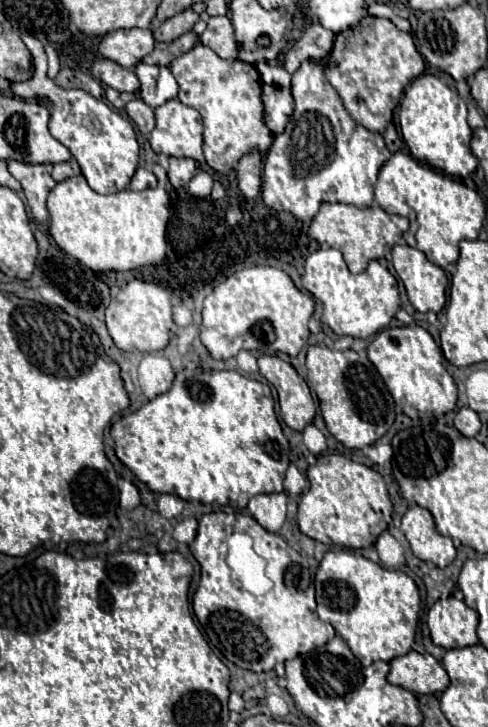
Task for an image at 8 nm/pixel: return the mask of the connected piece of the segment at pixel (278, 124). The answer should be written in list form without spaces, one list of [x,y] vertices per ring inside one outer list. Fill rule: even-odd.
[[[264,85],[262,103],[264,103],[264,123],[266,123],[266,127],[274,135],[280,135],[284,131],[286,123],[290,121],[292,111],[294,111],[294,101],[292,101],[290,89],[288,87]]]

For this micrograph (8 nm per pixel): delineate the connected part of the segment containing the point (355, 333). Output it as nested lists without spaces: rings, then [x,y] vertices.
[[[318,249],[318,251],[314,251],[304,263],[302,285],[318,301],[322,301],[322,305],[324,305],[322,323],[328,325],[336,335],[350,335],[350,337],[360,337],[360,339],[372,337],[374,333],[378,333],[378,331],[382,331],[384,327],[390,325],[390,321],[394,319],[394,315],[396,315],[398,307],[400,307],[398,281],[386,267],[382,267],[378,261],[370,261],[366,271],[354,275],[354,273],[348,271],[348,265],[346,265],[346,261],[344,261],[344,257],[342,257],[342,253],[338,249]]]

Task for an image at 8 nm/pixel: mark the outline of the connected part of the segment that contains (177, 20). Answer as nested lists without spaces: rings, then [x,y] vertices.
[[[184,9],[184,11],[178,13],[176,17],[170,17],[168,21],[164,21],[164,23],[158,27],[160,41],[174,41],[174,39],[178,39],[182,33],[190,31],[198,19],[200,19],[198,13],[194,13],[192,9]]]

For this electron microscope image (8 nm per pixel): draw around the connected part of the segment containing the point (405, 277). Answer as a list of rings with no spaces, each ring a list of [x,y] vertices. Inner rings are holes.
[[[406,243],[392,247],[392,265],[398,277],[404,281],[410,303],[416,311],[440,313],[446,305],[446,273],[430,263],[420,249]]]

